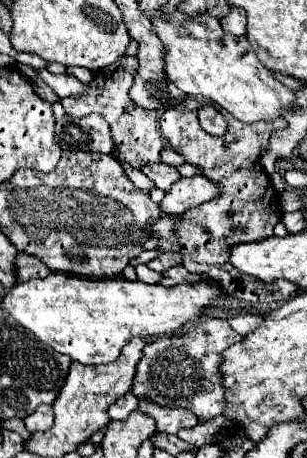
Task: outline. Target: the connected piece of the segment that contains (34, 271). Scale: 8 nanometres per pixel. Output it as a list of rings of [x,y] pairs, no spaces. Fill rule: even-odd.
[[[17,254],[17,282],[27,282],[29,278],[47,276],[47,274],[51,274],[51,270],[37,258],[27,254]]]

